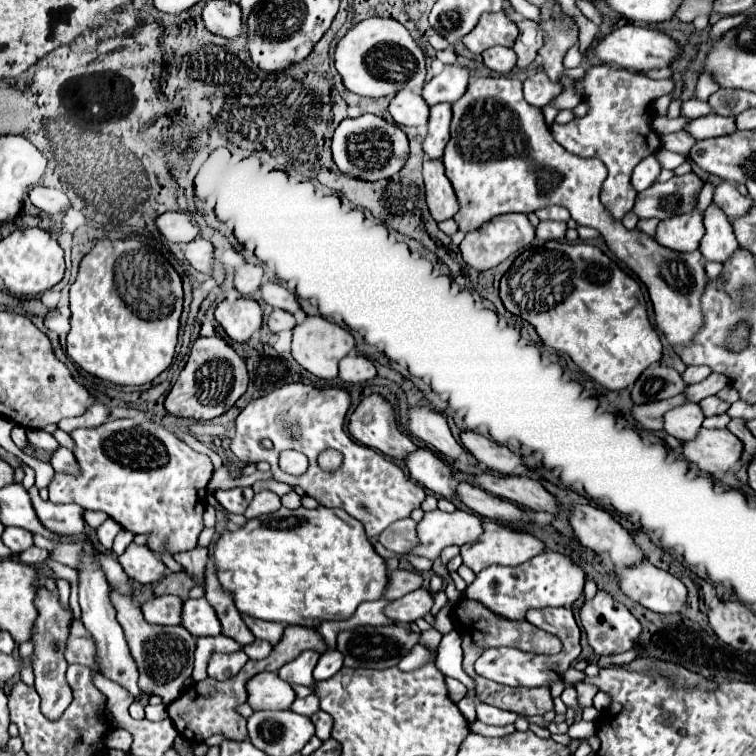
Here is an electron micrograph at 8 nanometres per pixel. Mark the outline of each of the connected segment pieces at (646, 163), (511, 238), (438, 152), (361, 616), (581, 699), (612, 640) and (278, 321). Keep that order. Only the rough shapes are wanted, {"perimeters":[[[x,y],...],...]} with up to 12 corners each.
{"perimeters":[[[658,153],[644,157],[632,173],[636,191],[652,187],[660,175]],[[506,213],[466,233],[464,261],[478,271],[526,247],[536,229]],[[450,103],[430,107],[424,151],[430,159],[444,155],[450,139]],[[386,599],[362,603],[354,628],[394,623],[384,615]],[[578,683],[576,692],[579,705],[593,706],[599,689],[595,685]],[[600,589],[580,609],[598,655],[628,651],[638,619]],[[274,309],[268,315],[268,329],[280,333],[296,325],[288,311]]]}

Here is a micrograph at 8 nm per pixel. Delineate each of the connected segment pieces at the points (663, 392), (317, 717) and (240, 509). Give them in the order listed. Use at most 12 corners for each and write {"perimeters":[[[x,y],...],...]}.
{"perimeters":[[[652,365],[634,383],[632,401],[670,399],[688,385],[676,369]],[[316,711],[310,719],[316,725],[316,737],[330,739],[332,717]],[[252,487],[216,491],[228,513],[242,515],[254,497]]]}

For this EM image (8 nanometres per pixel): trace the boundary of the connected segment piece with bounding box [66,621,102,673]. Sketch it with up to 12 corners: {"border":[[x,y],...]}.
{"border":[[82,621],[70,627],[66,661],[102,669]]}

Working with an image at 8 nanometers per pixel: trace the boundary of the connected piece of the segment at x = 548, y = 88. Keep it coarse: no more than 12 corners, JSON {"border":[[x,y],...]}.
{"border":[[538,71],[524,81],[524,99],[544,107],[562,93],[562,83]]}

